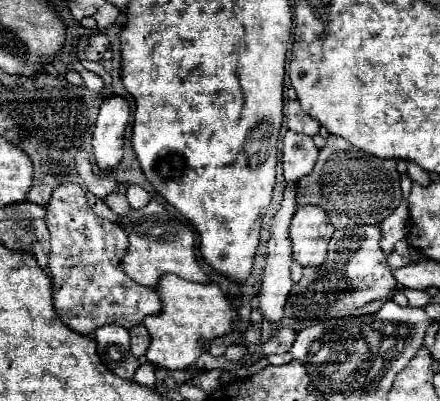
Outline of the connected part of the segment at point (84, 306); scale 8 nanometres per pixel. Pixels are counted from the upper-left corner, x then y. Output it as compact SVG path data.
M67 183L67 185L59 185L57 189L53 189L51 201L45 205L45 211L47 211L45 223L51 235L51 241L49 241L51 243L49 273L53 281L51 297L53 297L55 311L59 313L59 317L63 319L67 327L83 335L91 335L99 325L107 325L107 323L117 323L117 325L131 329L143 323L143 317L155 315L161 311L161 301L159 301L157 291L135 283L131 277L123 273L123 269L119 269L119 257L123 257L127 249L127 235L117 223L101 219L89 209L85 193L79 185Z

